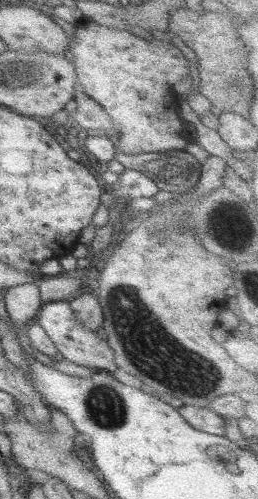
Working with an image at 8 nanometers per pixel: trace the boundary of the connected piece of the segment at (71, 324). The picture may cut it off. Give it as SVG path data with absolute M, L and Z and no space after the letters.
M59 300L42 303L34 321L39 323L39 326L45 330L47 336L55 345L55 349L61 353L63 359L66 358L69 362L73 362L73 364L86 366L92 370L111 373L117 368L113 358L113 350L109 348L105 338L101 340L95 331L83 328L83 324L75 318L68 301Z

